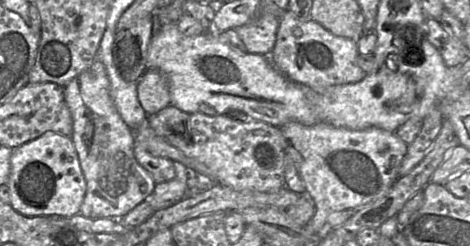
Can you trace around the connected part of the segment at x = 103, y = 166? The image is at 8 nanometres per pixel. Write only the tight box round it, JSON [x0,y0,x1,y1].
[63,58,155,218]

